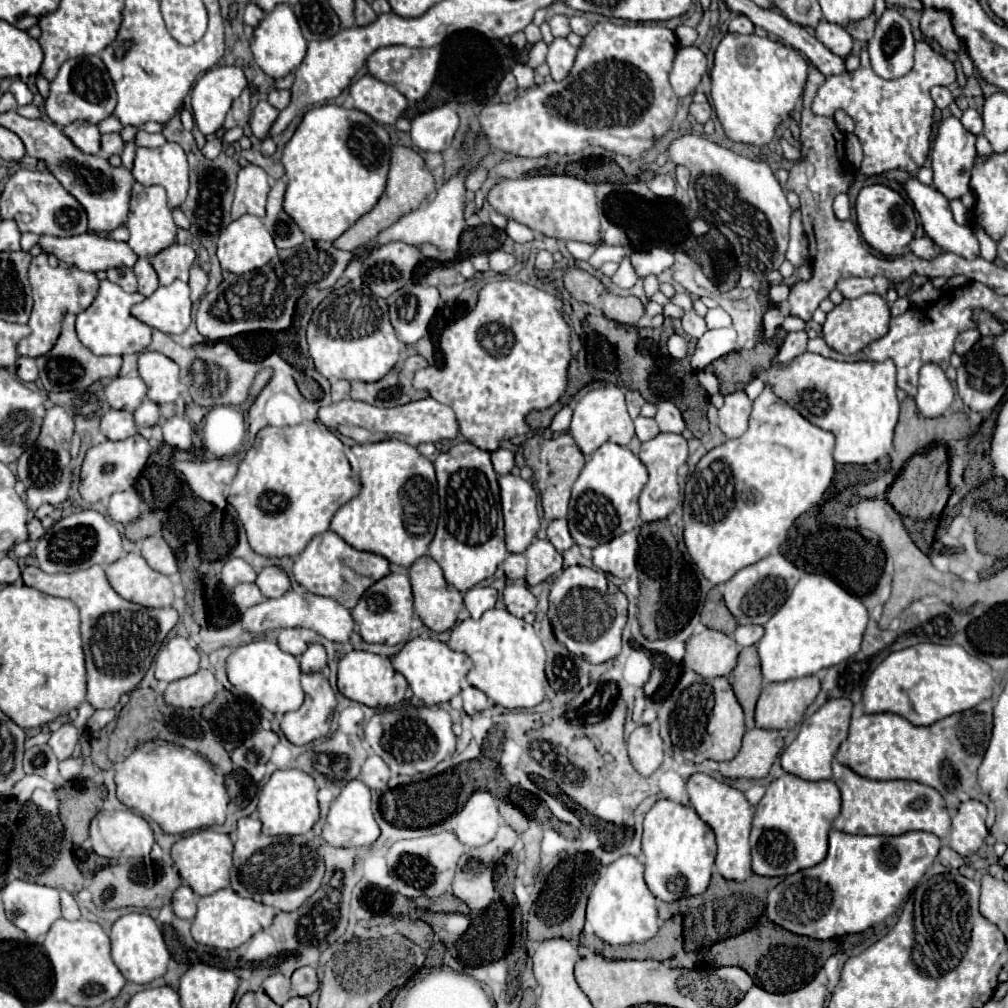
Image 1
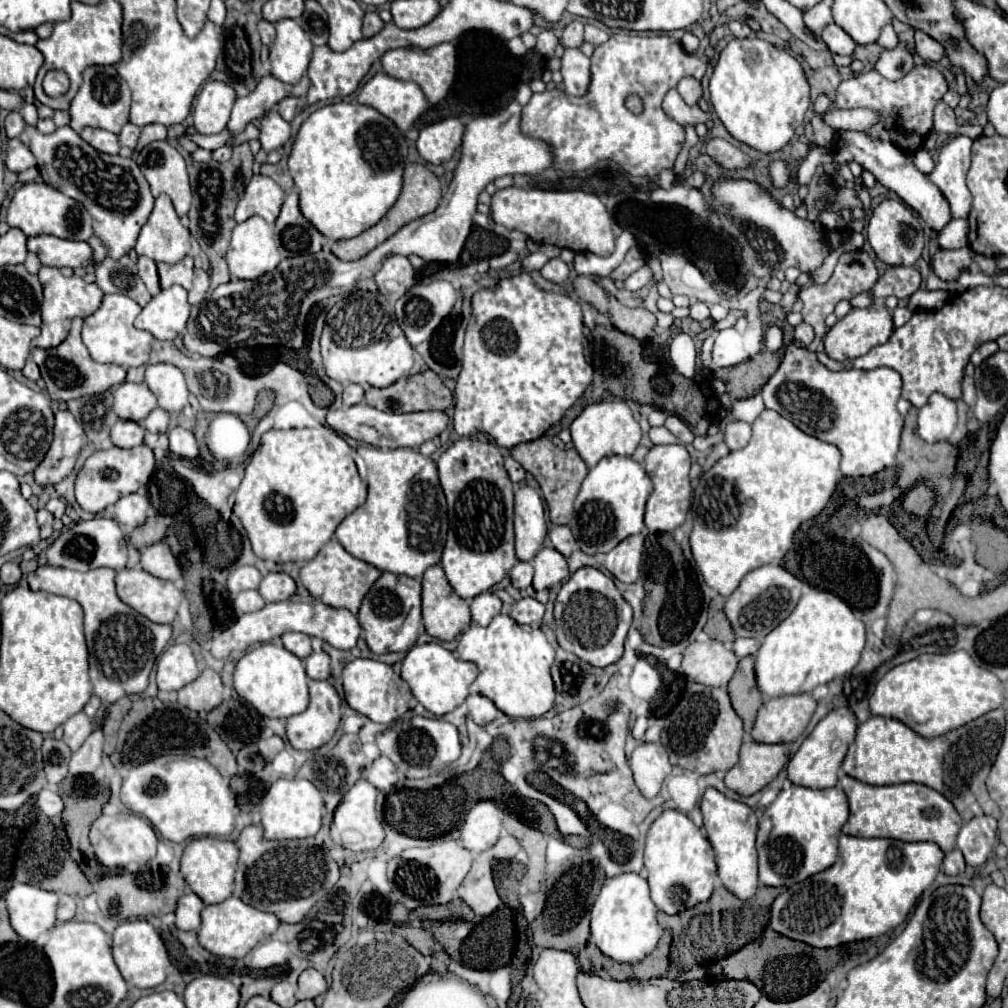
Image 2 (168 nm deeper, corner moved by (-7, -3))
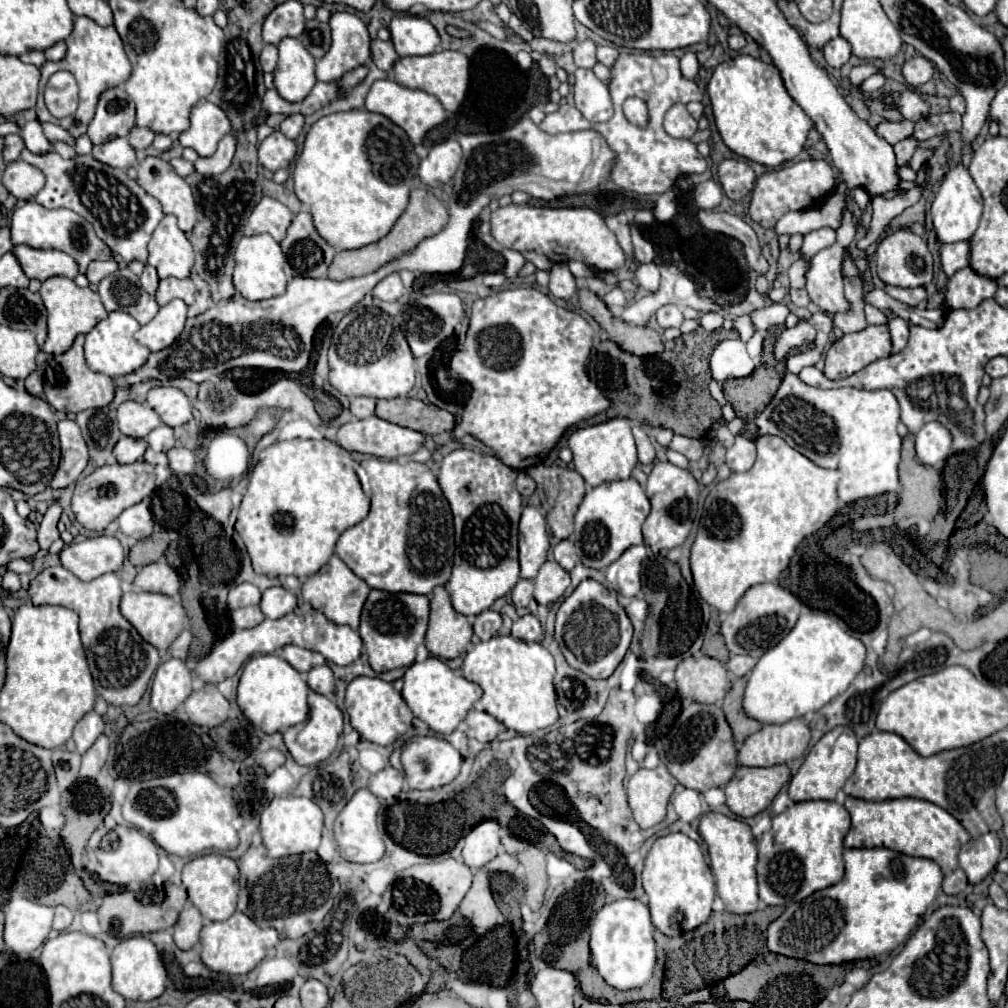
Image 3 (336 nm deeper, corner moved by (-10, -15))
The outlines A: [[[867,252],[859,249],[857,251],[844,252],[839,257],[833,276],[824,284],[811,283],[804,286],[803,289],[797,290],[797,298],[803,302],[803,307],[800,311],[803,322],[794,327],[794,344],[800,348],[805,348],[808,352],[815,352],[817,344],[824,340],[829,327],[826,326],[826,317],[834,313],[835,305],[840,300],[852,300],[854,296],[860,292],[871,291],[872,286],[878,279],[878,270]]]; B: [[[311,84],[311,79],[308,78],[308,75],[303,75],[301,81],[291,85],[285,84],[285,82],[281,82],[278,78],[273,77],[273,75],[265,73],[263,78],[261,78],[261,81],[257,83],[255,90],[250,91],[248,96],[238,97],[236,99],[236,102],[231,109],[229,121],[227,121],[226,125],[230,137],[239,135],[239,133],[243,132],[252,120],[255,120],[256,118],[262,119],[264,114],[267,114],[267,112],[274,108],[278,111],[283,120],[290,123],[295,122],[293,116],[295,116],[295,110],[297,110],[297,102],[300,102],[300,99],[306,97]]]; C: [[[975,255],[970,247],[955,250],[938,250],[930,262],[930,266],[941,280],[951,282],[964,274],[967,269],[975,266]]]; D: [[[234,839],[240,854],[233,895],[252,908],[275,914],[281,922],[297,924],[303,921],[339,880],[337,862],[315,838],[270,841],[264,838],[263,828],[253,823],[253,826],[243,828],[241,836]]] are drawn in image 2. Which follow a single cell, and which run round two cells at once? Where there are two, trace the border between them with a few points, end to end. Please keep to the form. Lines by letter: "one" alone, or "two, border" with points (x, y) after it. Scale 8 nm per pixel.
A: two, border (803, 321), (813, 330), (813, 338), (804, 347)
B: two, border (299, 99), (296, 96), (285, 97), (275, 107)
C: one
D: one

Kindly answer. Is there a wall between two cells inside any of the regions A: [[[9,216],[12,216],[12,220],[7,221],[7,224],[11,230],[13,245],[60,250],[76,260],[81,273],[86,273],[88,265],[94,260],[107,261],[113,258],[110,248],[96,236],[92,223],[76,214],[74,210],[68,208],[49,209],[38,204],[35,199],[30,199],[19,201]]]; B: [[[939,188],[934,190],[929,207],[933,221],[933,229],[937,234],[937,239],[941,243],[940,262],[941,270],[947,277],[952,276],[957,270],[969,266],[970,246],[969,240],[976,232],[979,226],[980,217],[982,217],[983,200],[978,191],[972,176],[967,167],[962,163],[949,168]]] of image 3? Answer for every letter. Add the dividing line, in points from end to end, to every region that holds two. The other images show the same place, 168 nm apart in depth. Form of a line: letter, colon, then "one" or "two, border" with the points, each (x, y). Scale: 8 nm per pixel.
A: one
B: two, border (968, 241), (960, 240), (957, 242), (941, 243)

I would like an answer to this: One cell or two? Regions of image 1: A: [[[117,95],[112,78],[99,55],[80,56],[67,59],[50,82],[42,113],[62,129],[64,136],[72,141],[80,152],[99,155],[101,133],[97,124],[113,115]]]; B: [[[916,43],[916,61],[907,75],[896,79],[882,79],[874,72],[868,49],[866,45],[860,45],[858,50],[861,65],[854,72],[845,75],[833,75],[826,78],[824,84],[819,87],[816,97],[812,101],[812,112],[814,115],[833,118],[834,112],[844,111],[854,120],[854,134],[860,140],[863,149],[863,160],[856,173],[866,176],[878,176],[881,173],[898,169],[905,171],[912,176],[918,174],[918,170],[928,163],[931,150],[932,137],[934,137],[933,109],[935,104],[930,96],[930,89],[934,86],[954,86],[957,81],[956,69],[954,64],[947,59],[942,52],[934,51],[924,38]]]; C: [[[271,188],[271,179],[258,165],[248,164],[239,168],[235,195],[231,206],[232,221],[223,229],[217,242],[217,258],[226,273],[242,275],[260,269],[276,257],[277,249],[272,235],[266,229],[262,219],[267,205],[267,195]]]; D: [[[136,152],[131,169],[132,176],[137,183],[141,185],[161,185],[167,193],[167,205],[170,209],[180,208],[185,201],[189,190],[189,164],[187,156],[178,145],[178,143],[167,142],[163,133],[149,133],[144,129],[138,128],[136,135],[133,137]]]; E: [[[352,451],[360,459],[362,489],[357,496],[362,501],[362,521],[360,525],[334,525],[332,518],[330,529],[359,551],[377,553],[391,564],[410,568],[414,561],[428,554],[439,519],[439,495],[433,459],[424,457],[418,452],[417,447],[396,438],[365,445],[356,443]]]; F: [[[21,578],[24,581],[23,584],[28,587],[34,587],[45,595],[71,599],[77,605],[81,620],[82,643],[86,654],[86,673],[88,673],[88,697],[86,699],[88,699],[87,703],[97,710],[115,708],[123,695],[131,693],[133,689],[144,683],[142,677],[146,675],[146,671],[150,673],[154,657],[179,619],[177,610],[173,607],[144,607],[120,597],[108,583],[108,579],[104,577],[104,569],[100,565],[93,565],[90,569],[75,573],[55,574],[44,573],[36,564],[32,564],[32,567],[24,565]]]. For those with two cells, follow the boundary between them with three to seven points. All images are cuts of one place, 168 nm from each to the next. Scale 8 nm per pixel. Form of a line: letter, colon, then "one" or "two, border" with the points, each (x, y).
A: two, border (96, 125), (88, 120), (76, 119), (70, 124), (60, 127)
B: one
C: two, border (259, 217), (255, 214), (244, 213), (232, 221)
D: two, border (166, 142), (156, 147), (140, 146), (137, 148)
E: one
F: one

